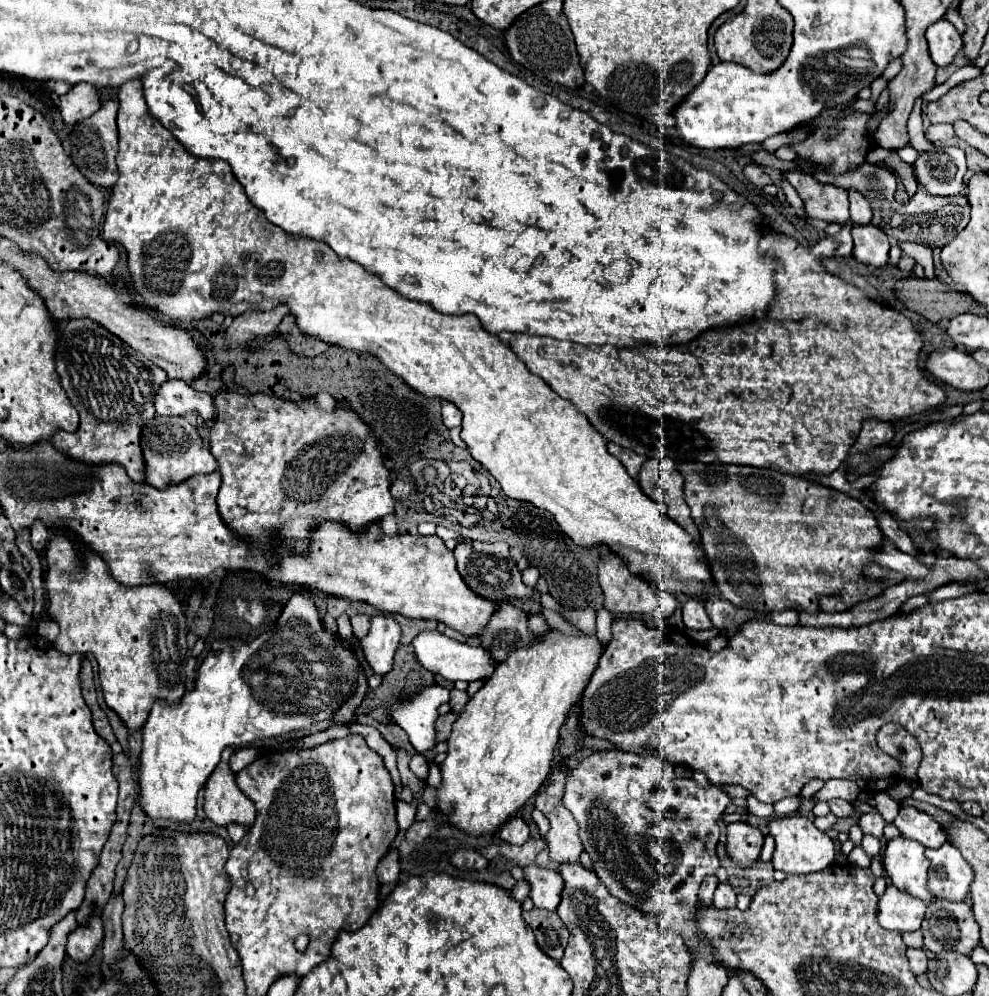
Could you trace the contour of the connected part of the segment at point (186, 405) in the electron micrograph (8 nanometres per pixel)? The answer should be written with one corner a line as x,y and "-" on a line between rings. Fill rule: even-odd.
166,380
154,396
154,408
158,416
182,416
196,410
204,420
210,420
216,414
212,396
192,390
190,384
182,380

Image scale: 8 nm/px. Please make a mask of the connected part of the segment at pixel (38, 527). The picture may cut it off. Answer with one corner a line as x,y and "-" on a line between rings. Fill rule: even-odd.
34,522
30,534
32,534
30,540
32,540
34,550
36,550
36,552
42,552
42,550
46,548
46,544
48,544
48,536
50,536
50,532
46,530
46,526
42,526
42,522

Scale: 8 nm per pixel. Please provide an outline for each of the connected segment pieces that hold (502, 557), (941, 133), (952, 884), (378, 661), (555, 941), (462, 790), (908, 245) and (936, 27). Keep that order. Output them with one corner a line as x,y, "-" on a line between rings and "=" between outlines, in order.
466,540
466,542
462,542
462,544
456,546
454,558
456,558
458,572
460,572
462,580
466,582
466,586
472,588
478,596
482,596
486,600
506,602
510,598
530,598
530,596
538,594
534,588
528,588
522,582
520,570
516,568
516,562
510,558
508,544
504,544
504,542
486,544
486,542
=
930,124
928,130
924,132
924,136
932,144
942,144
942,142
948,142
950,138
954,138
954,128
950,124
=
952,842
942,844
940,848
926,850
926,858
930,858
930,890
934,890
936,898
944,898
950,902
964,902
972,884
972,868
962,858
960,850
952,846
=
374,616
368,634
360,640
366,662
378,676
386,676
392,670
394,652
400,644
400,626
392,616
=
532,908
528,912
522,912
522,918
534,930
538,948
542,952
546,952
550,958
560,960
570,934
568,934
564,922
558,918
558,914
554,910
=
550,630
546,634
546,642
514,650
506,662
496,666
494,678
484,682
484,686
476,692
476,696
466,704
454,722
452,734
448,738
448,756
440,764
442,784
436,790
436,810
446,816
452,826
470,836
496,834
502,822
506,824
518,812
518,808
524,806
542,788
552,768
558,730
562,720
566,720
566,710
574,706
574,698
578,698
578,694
582,694
590,682
600,654
602,646
594,634
582,634
576,638
564,636
558,630
=
896,242
904,254
912,256
918,264
924,266
924,274
926,278
934,276
934,262
932,262
932,248
924,246
924,244
912,244
912,242
=
938,20
926,30
930,56
936,66
948,66
962,50
962,36
948,20

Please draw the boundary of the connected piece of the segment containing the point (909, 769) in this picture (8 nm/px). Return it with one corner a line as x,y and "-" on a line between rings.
884,724
878,730
878,746
888,756
902,762
902,778
916,778
916,770
922,760
922,750
912,734
908,734
900,724

